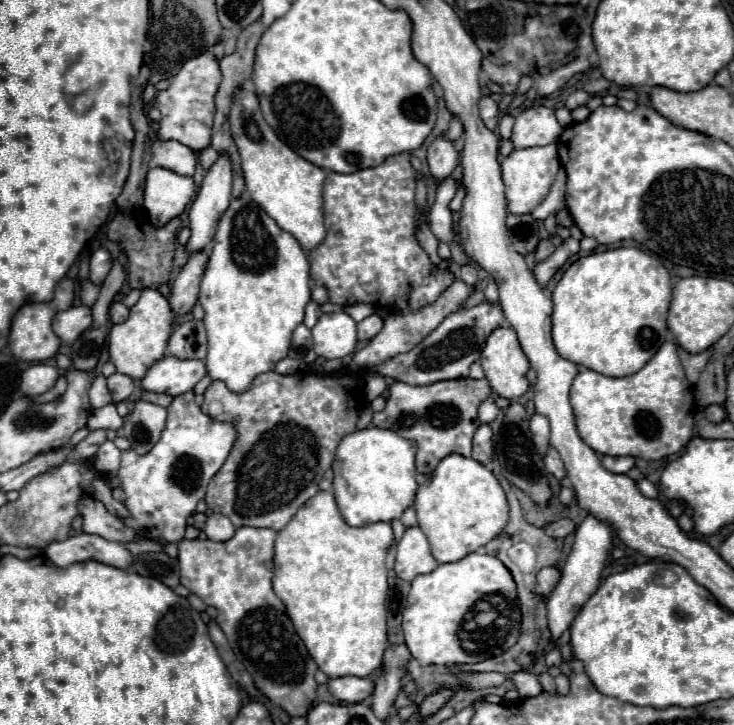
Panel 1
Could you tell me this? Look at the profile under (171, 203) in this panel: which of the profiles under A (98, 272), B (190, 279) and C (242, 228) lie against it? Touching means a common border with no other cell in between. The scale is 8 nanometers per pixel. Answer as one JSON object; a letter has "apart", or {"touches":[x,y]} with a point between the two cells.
{"A":"apart","B":"apart","C":"apart"}

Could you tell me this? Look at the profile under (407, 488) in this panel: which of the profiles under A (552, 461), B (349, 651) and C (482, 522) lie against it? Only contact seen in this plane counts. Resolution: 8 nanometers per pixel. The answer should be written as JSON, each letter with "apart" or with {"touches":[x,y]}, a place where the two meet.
{"A":"apart","B":{"touches":[345,520]},"C":{"touches":[415,493]}}

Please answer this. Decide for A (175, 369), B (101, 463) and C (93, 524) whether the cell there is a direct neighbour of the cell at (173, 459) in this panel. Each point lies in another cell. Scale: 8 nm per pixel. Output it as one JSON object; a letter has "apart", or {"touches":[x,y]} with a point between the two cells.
{"A":{"touches":[183,393]},"B":{"touches":[119,464]},"C":{"touches":[131,527]}}

